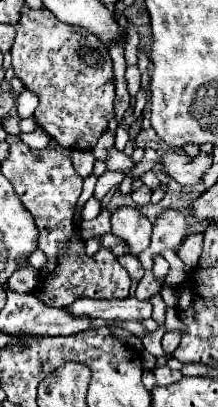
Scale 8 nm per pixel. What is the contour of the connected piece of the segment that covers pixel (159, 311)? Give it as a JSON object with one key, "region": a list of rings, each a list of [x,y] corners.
{"region":[[[159,293],[151,297],[151,303],[153,303],[153,319],[157,321],[157,325],[163,325],[163,321],[165,321],[165,311],[167,311],[167,305],[163,303],[163,299],[161,299],[161,295],[159,295]]]}

